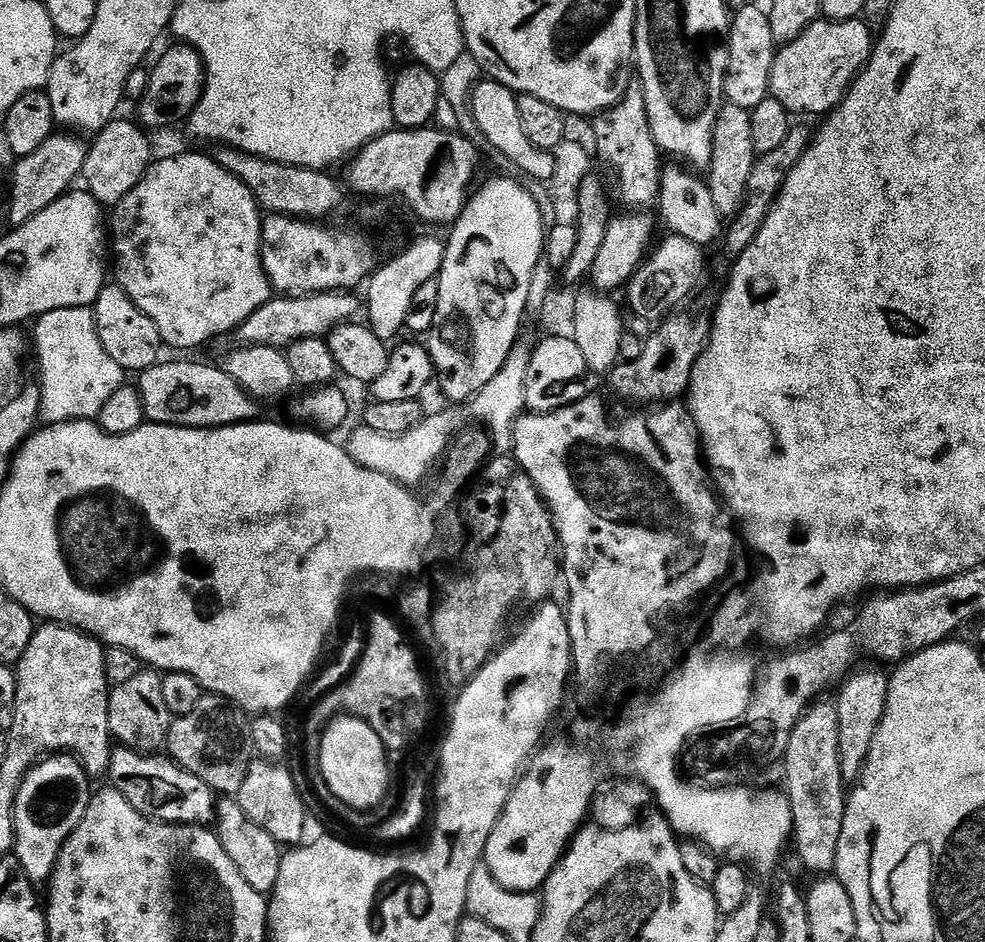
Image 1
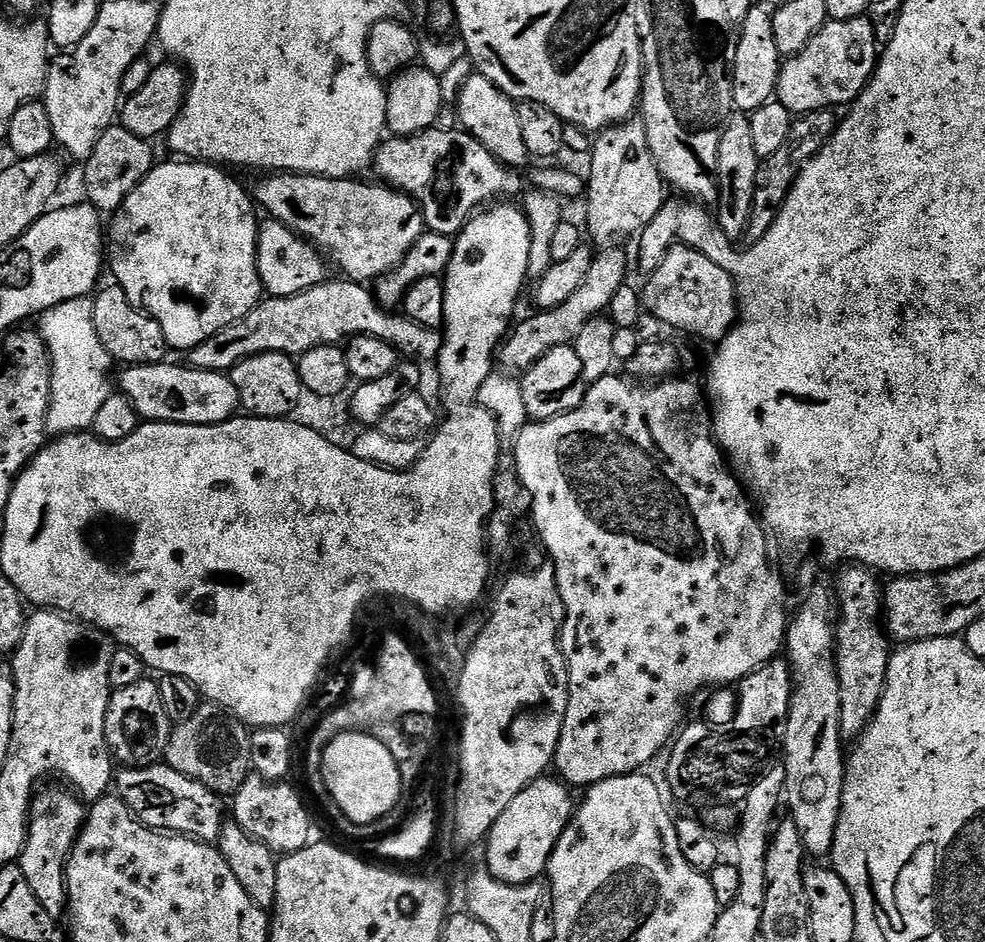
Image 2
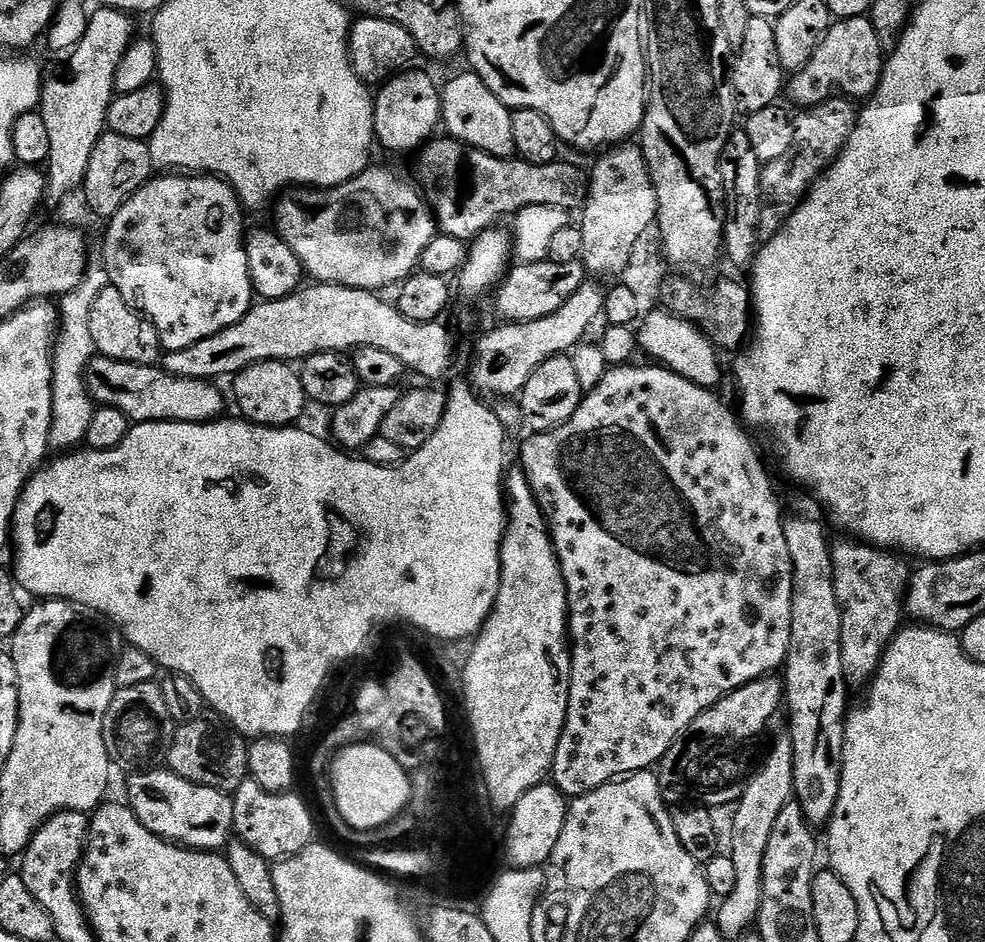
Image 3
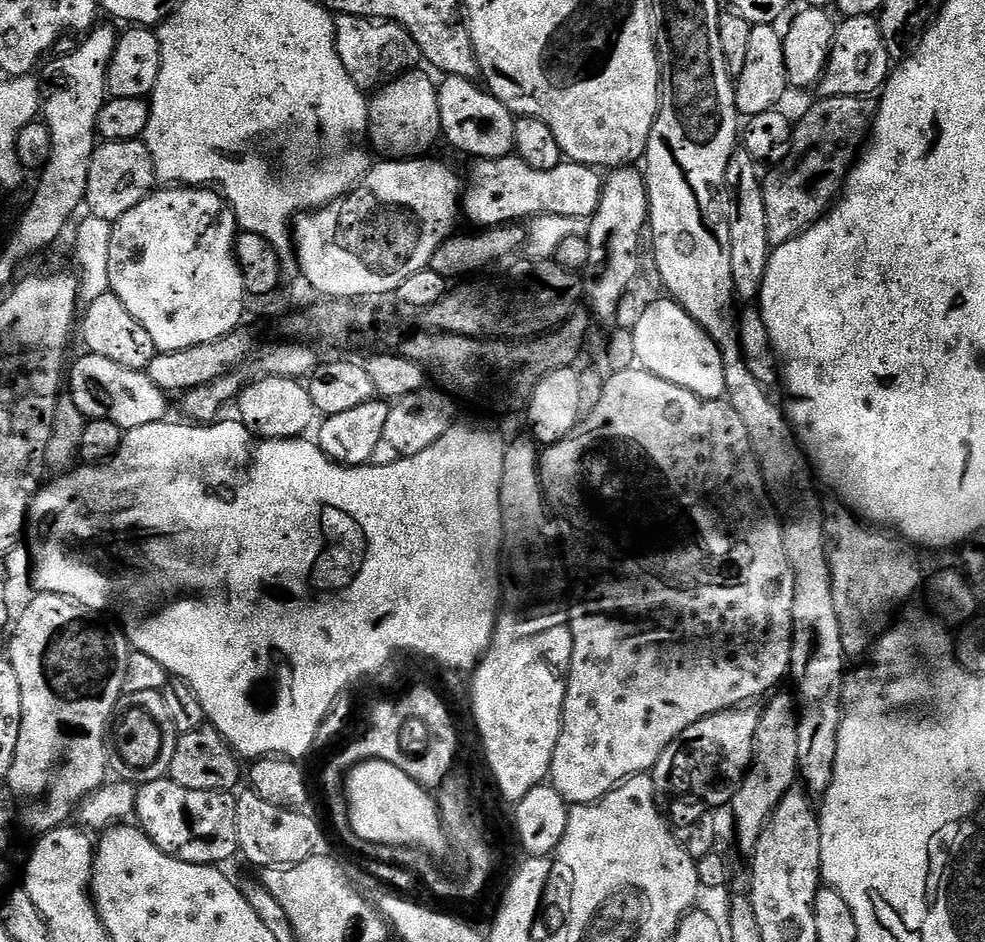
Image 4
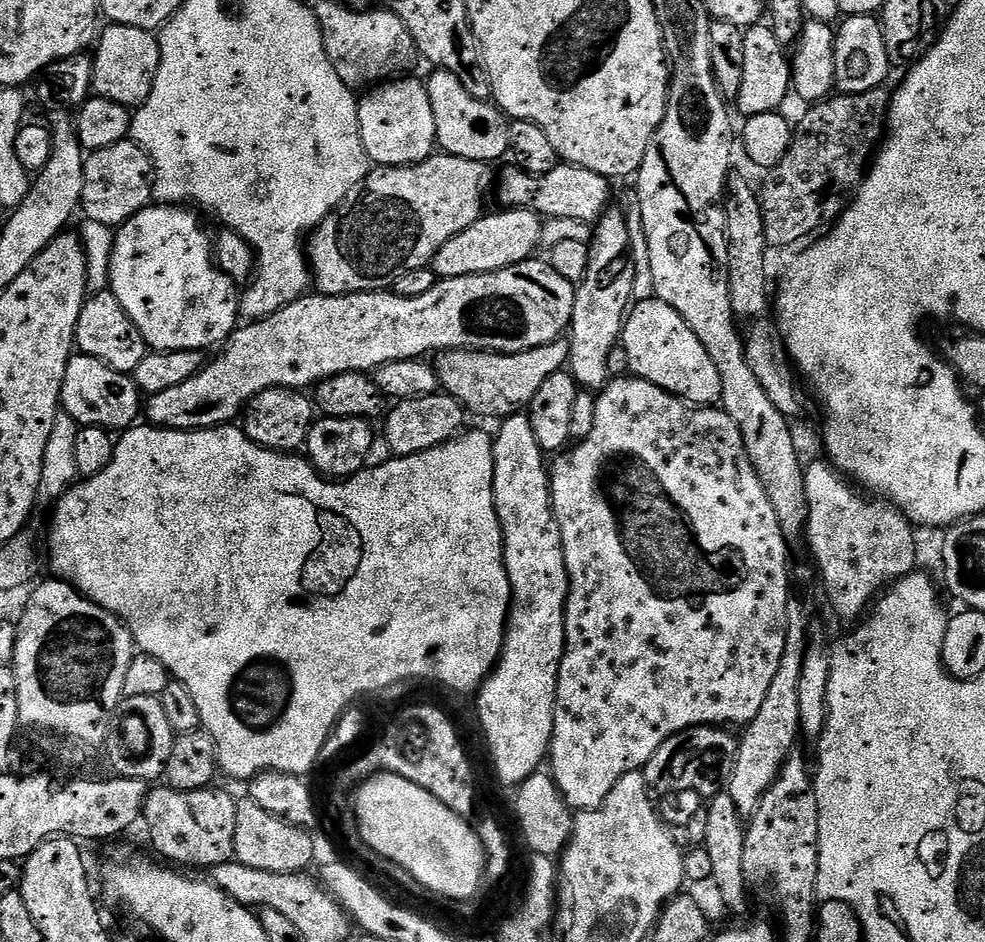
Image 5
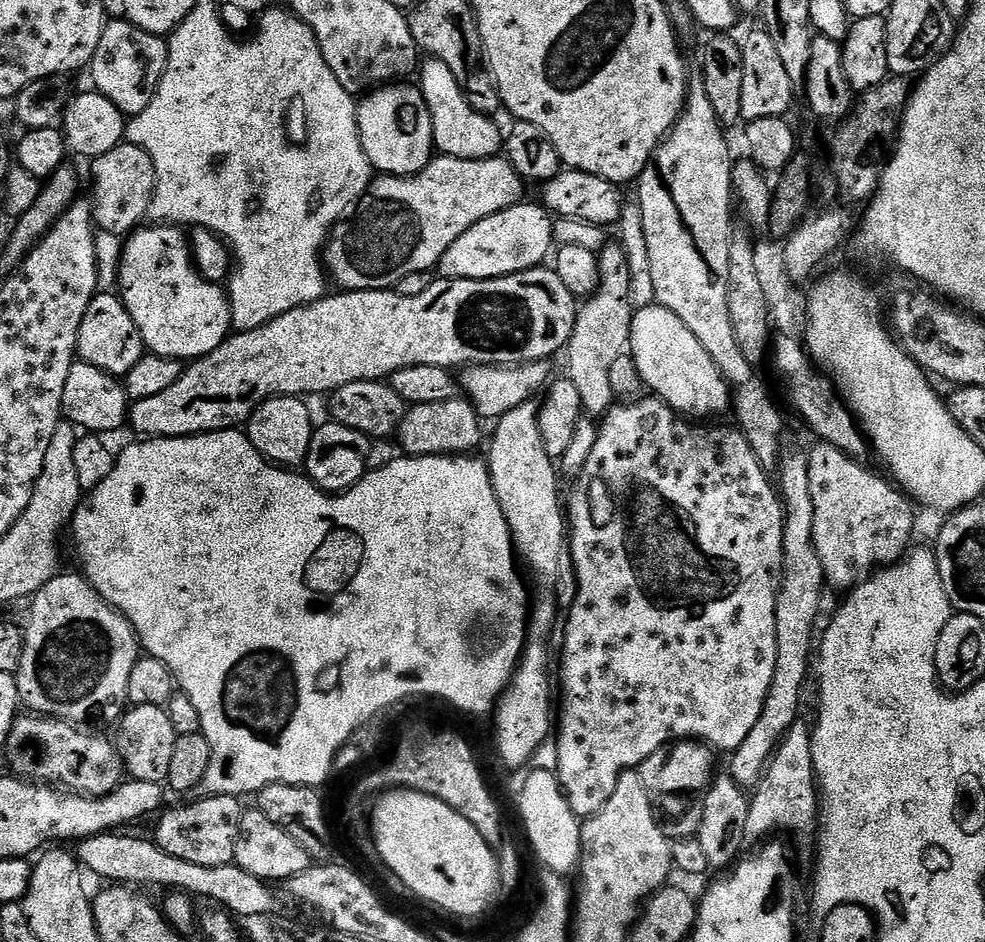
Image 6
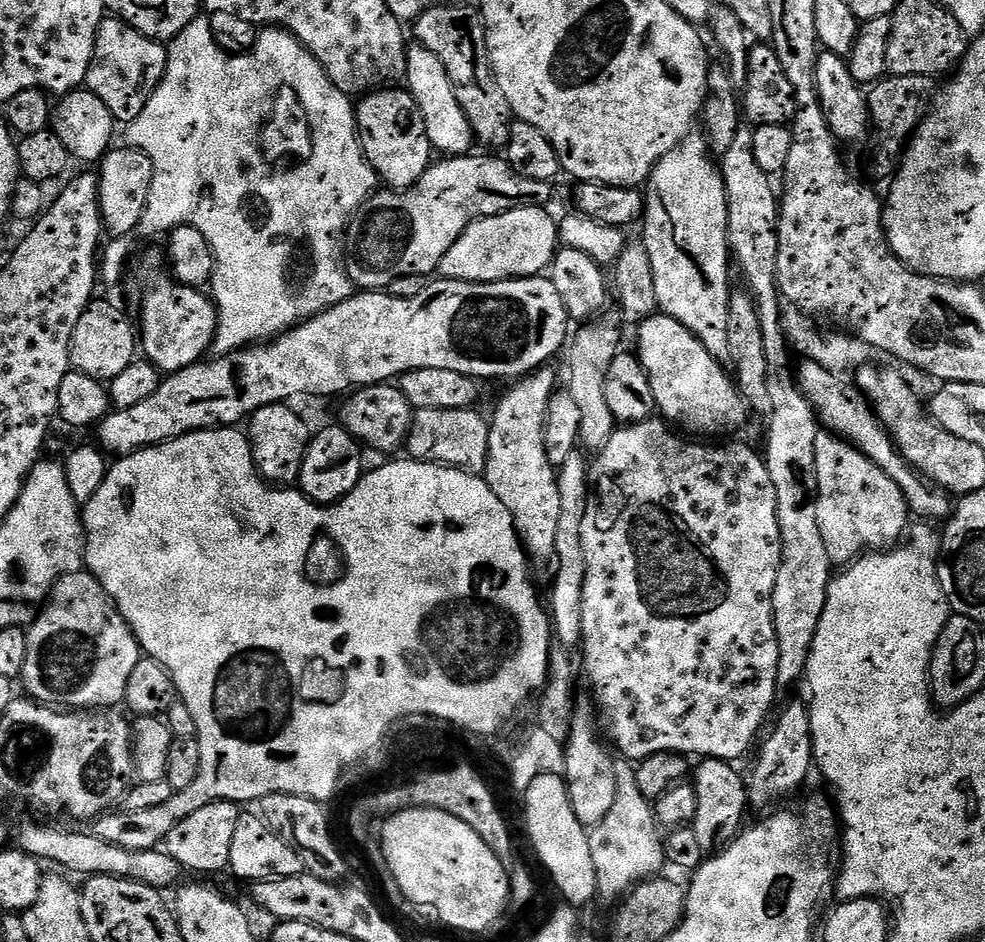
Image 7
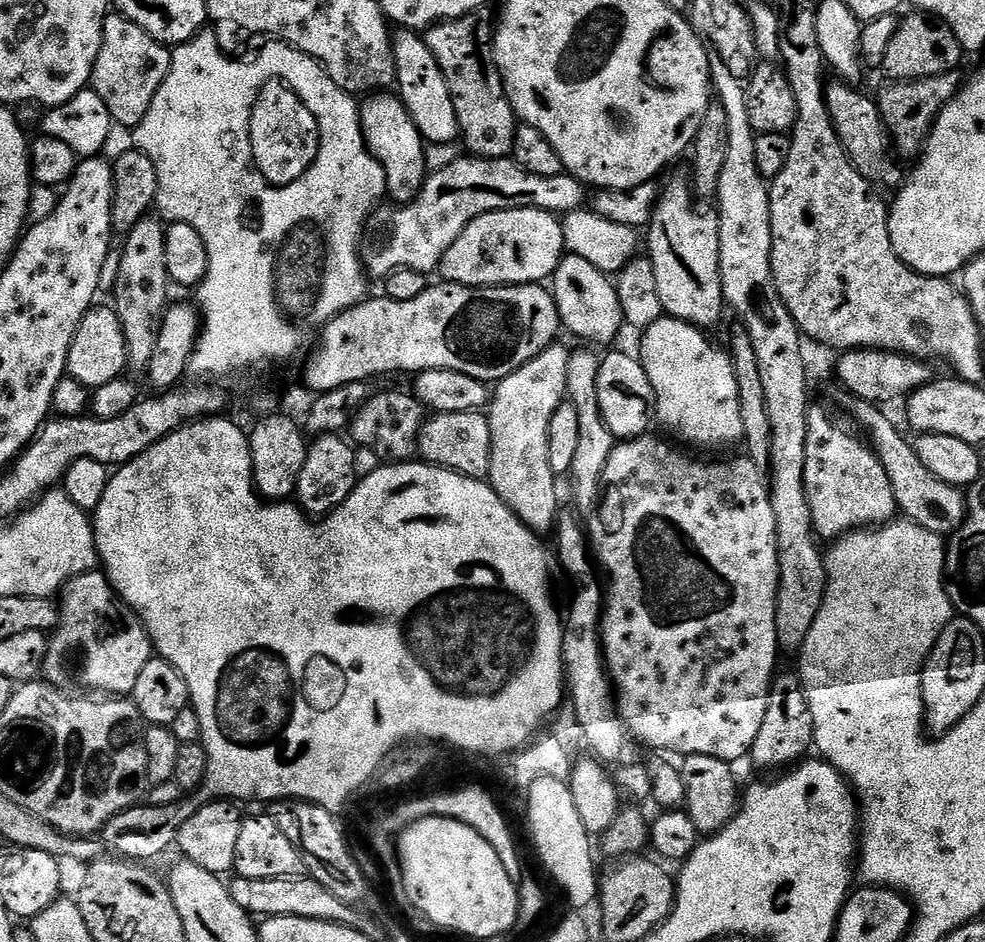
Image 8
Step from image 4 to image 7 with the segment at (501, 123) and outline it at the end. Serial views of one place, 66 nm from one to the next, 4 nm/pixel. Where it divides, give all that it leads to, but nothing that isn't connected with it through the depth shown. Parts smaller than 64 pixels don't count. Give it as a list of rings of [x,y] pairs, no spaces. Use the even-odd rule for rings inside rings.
[[[416,42],[408,48],[407,91],[411,92],[422,118],[426,122],[426,134],[433,149],[445,157],[463,156],[473,151],[474,133],[462,106],[456,97],[456,85],[446,74],[446,66],[430,50]]]

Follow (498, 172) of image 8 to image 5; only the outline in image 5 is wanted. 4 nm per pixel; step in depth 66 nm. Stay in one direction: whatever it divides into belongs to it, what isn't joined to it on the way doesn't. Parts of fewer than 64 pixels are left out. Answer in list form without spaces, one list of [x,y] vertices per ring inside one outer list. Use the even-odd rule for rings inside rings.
[[[433,154],[421,164],[407,164],[401,168],[373,167],[355,199],[332,211],[307,241],[306,255],[315,287],[317,284],[320,287],[317,289],[325,296],[383,292],[391,289],[402,274],[429,267],[438,249],[446,246],[450,238],[462,234],[462,230],[480,219],[485,211],[484,195],[494,184],[494,172],[492,176],[488,168],[491,167],[485,161],[447,154]]]

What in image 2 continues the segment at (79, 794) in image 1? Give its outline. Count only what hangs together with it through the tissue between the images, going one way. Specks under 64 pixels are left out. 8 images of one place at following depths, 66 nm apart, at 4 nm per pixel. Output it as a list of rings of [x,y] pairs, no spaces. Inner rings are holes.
[[[67,787],[43,788],[32,797],[28,814],[28,837],[18,863],[22,874],[26,874],[26,882],[30,882],[30,890],[34,890],[34,898],[42,902],[51,916],[60,918],[65,915],[68,902],[64,870],[68,867],[68,855],[76,845],[78,834],[84,829],[86,804],[75,791]]]

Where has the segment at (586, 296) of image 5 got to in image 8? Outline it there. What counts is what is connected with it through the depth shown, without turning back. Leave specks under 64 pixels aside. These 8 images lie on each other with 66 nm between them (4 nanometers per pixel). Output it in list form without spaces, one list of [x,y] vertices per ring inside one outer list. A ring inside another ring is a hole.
[[[584,348],[578,353],[574,352],[569,357],[567,368],[567,397],[569,403],[578,410],[579,420],[578,447],[577,453],[574,454],[570,478],[573,479],[575,509],[584,516],[593,513],[598,506],[601,476],[605,472],[606,462],[609,461],[609,456],[616,445],[615,436],[605,426],[605,422],[601,418],[600,407],[598,406],[597,378],[602,360],[599,355],[596,356],[592,352],[595,351]]]

